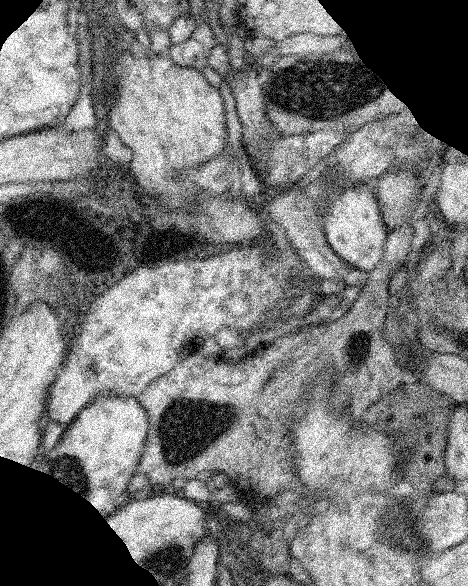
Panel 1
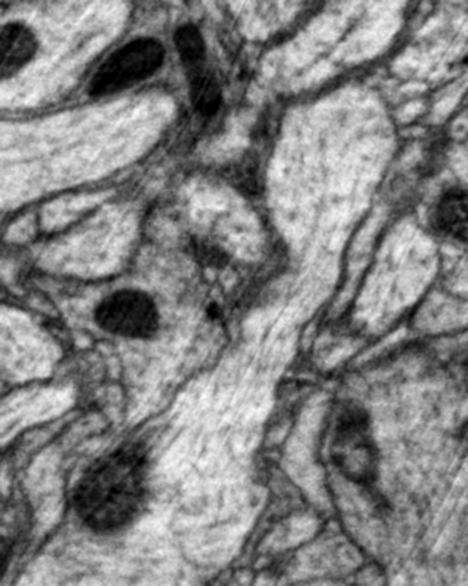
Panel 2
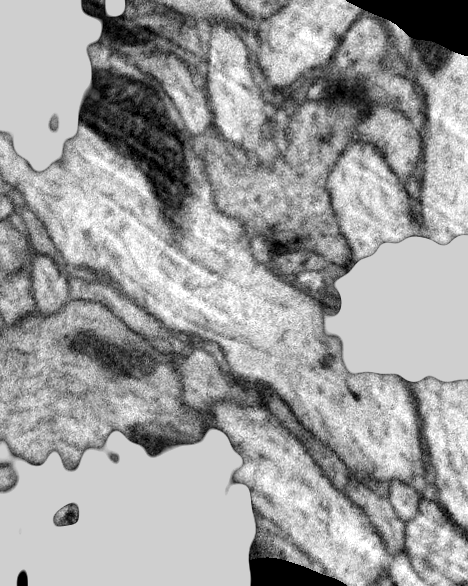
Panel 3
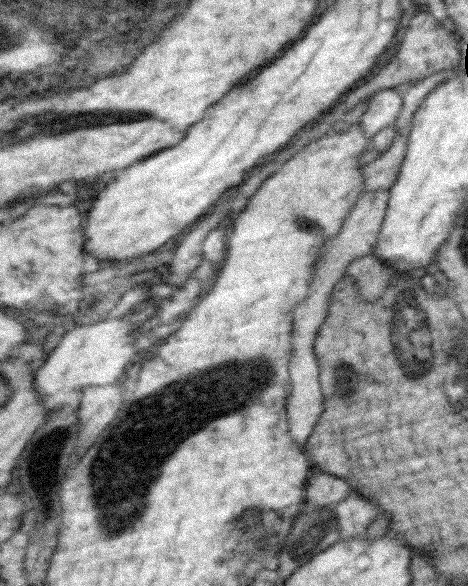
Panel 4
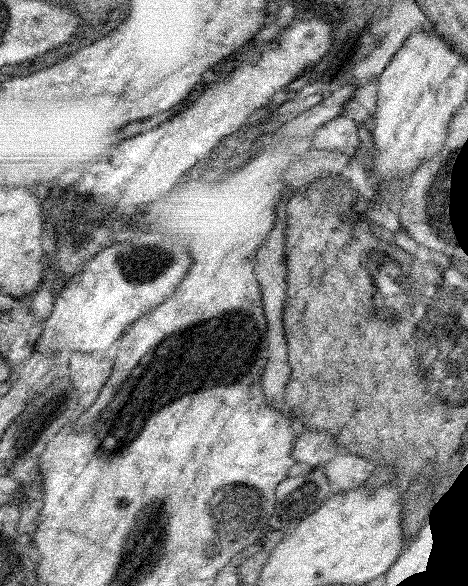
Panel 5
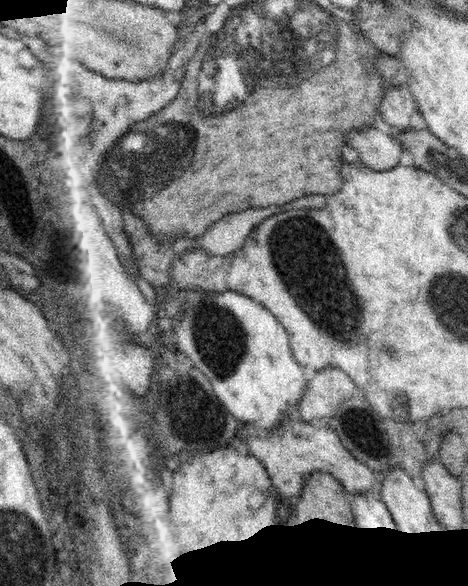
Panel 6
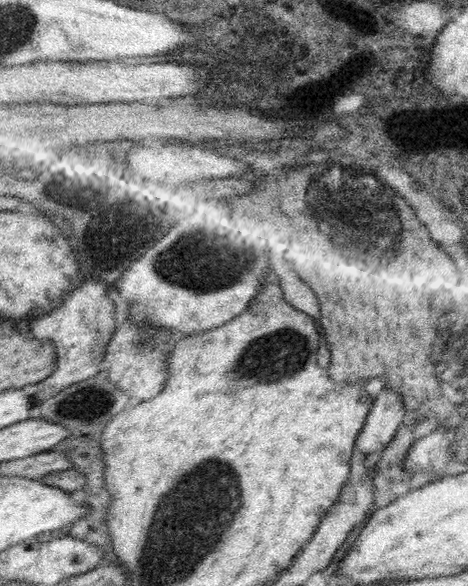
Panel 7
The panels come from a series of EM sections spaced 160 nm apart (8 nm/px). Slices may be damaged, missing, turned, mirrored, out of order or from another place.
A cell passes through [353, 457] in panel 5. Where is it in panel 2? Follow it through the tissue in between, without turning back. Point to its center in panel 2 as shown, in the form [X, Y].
[334, 557]

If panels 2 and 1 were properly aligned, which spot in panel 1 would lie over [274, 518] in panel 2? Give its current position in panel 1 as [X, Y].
[439, 423]

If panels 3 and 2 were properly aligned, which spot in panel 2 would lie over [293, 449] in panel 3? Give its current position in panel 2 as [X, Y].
[387, 224]

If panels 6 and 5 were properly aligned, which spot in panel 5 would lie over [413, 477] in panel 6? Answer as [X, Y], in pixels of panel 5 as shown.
[3, 441]

